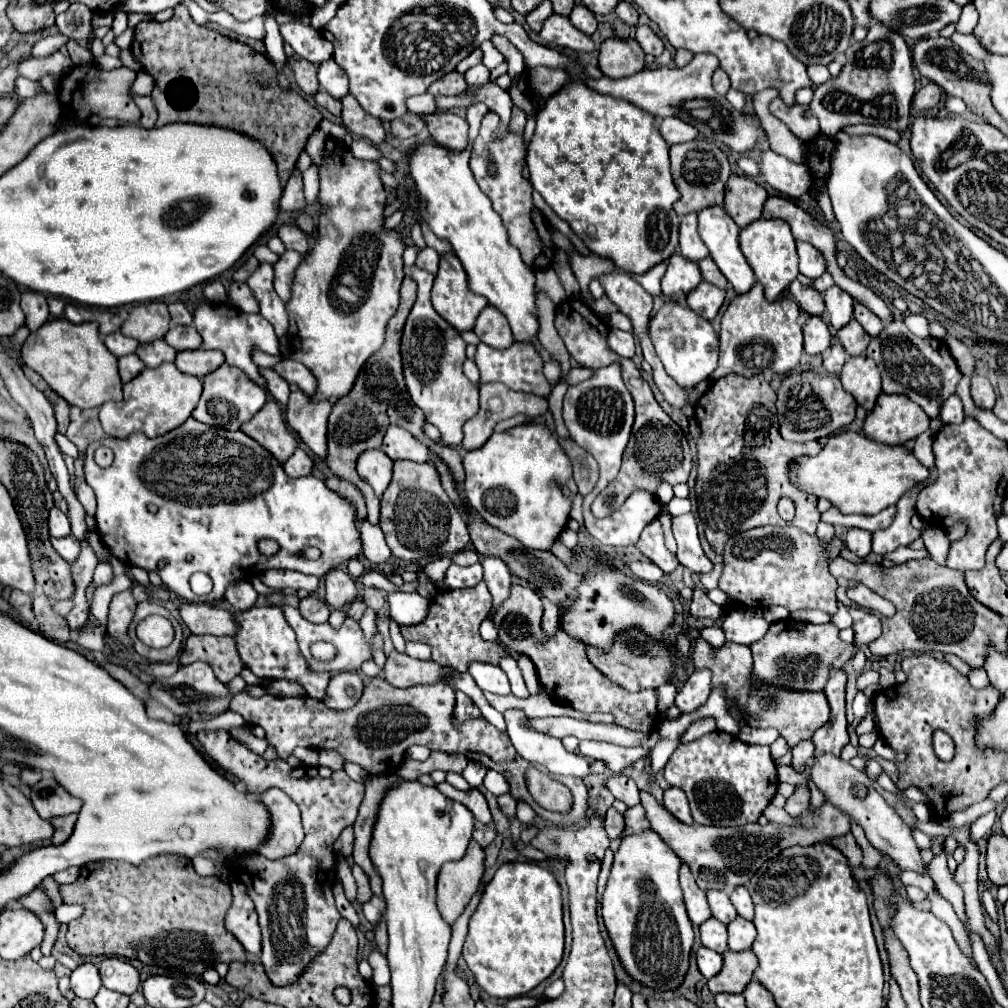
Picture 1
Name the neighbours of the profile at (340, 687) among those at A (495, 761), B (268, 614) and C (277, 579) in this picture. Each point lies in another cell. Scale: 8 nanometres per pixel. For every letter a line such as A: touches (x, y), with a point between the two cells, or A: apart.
A: touches (348, 707)
B: touches (326, 687)
C: apart

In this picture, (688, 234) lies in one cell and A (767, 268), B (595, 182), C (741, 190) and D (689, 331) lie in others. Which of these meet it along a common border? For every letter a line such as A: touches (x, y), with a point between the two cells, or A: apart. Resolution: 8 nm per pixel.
A: apart
B: touches (678, 234)
C: apart
D: apart

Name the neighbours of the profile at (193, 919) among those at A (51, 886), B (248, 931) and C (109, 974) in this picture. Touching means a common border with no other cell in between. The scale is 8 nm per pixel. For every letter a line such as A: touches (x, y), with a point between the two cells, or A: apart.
A: touches (61, 894)
B: touches (225, 927)
C: touches (118, 956)

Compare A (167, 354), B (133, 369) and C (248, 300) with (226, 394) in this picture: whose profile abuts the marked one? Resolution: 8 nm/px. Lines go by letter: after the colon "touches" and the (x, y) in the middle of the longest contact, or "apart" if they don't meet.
A: apart
B: apart
C: apart

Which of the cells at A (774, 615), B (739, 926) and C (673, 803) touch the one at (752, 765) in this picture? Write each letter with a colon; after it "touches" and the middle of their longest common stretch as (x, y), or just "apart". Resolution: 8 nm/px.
A: apart
B: apart
C: touches (687, 801)

